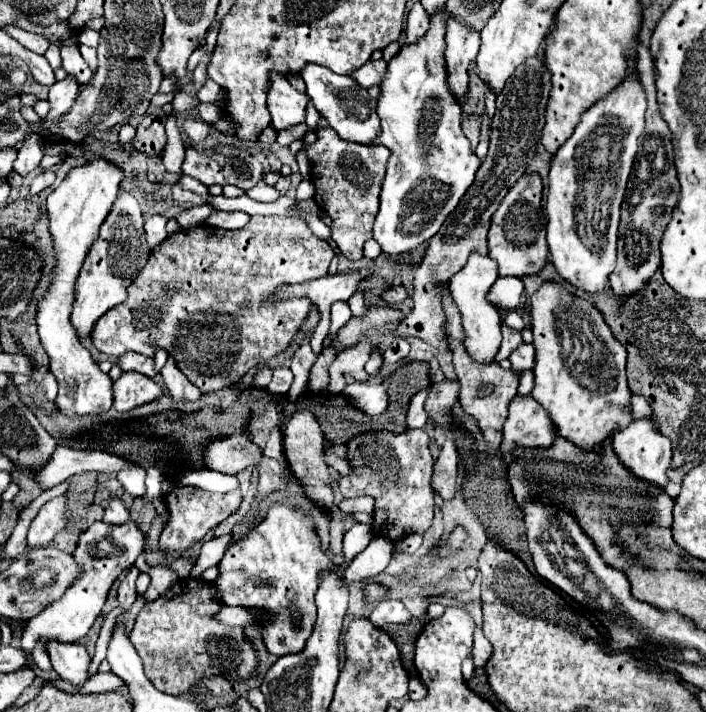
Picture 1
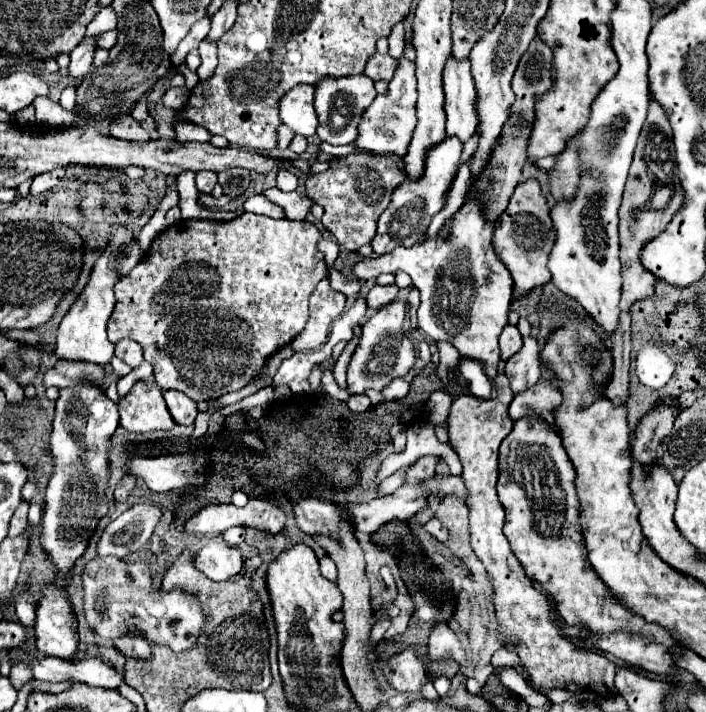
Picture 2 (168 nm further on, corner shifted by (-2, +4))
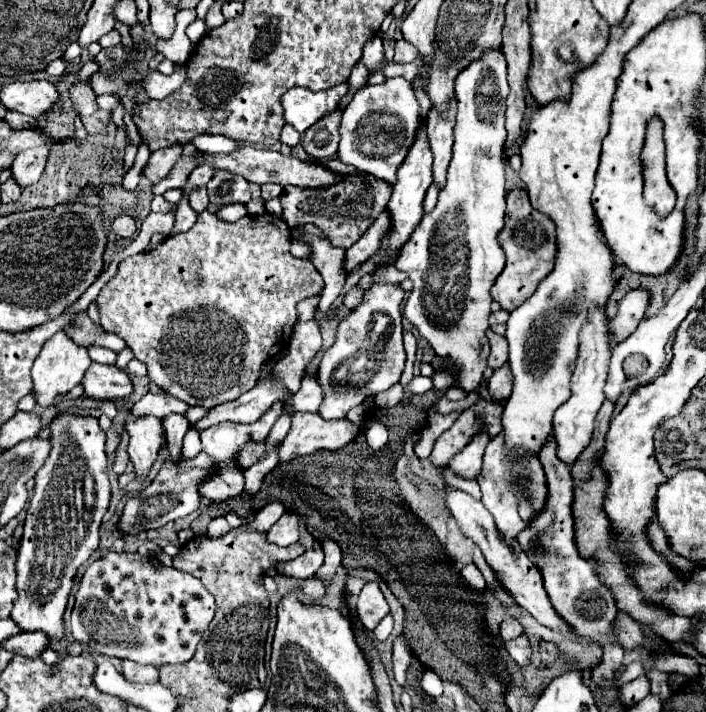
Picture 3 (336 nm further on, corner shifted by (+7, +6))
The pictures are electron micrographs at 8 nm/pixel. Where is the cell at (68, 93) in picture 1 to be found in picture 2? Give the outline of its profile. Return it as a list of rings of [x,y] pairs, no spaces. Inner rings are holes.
[[[87,36],[83,38],[83,42],[71,52],[71,64],[69,64],[69,76],[73,80],[81,80],[91,64],[93,64],[93,56],[95,56],[95,50],[97,50],[97,44],[95,44],[97,36]]]

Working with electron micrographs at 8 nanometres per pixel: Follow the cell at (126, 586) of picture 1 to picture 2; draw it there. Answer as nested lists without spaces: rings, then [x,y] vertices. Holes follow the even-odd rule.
[[[127,636],[127,638],[119,638],[115,640],[115,648],[119,650],[119,654],[123,654],[125,658],[133,658],[133,660],[147,660],[151,658],[151,646],[141,638],[141,636]]]

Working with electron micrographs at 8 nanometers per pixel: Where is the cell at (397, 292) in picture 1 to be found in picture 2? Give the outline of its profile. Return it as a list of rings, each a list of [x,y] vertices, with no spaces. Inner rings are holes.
[[[373,286],[371,292],[367,294],[367,306],[373,310],[379,310],[387,306],[391,300],[395,300],[399,294],[397,286]]]

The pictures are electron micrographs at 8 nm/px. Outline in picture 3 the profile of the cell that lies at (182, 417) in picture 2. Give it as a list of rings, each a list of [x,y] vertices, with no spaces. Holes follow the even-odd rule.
[[[168,414],[162,418],[164,428],[166,428],[166,440],[168,440],[168,448],[174,460],[180,458],[180,450],[182,450],[182,438],[190,428],[190,420],[184,414]]]

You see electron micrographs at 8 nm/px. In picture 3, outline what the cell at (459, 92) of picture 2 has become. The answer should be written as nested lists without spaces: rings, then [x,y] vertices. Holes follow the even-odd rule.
[[[452,98],[448,106],[450,108],[446,112],[442,112],[442,110],[428,112],[428,138],[430,138],[430,148],[434,154],[434,182],[440,184],[440,188],[442,188],[442,184],[446,184],[446,172],[448,172],[450,156],[452,156],[452,144],[454,144],[452,128],[454,128],[454,116],[456,116],[456,98]]]

